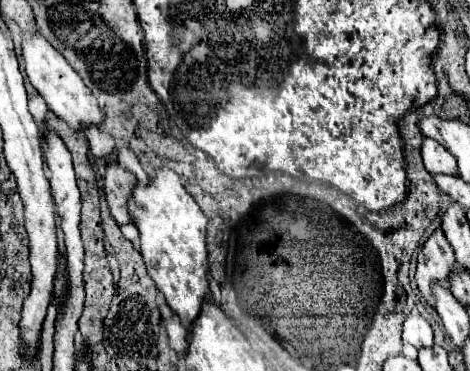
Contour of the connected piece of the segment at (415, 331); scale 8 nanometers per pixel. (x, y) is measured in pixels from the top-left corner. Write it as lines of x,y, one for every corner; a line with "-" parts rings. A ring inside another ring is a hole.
408,314
404,320
404,342
416,348
430,348
434,344
434,332
420,314

